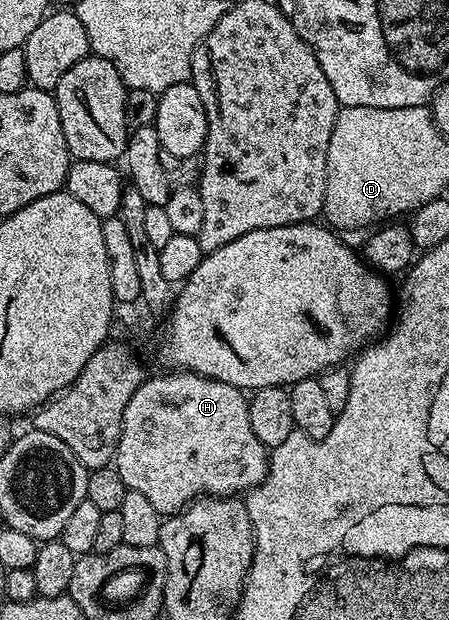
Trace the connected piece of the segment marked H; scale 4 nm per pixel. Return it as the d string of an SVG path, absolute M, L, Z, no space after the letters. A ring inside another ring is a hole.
M173 370L170 376L150 375L131 394L127 410L123 410L121 433L113 464L126 489L144 494L168 518L182 512L198 498L206 496L237 496L248 493L263 482L269 469L269 452L255 438L249 421L249 402L246 393L227 382L212 380L194 372Z

